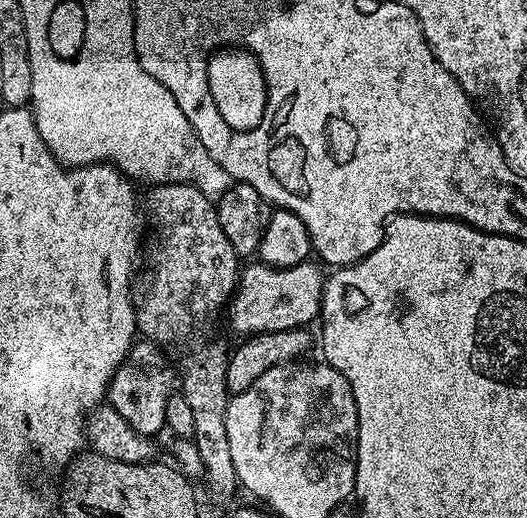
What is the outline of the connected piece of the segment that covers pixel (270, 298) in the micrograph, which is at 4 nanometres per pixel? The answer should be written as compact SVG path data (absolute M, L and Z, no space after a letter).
M308 260L288 270L254 265L242 267L238 287L229 303L231 326L239 336L307 328L314 318L316 321L320 317L325 270L318 261Z

